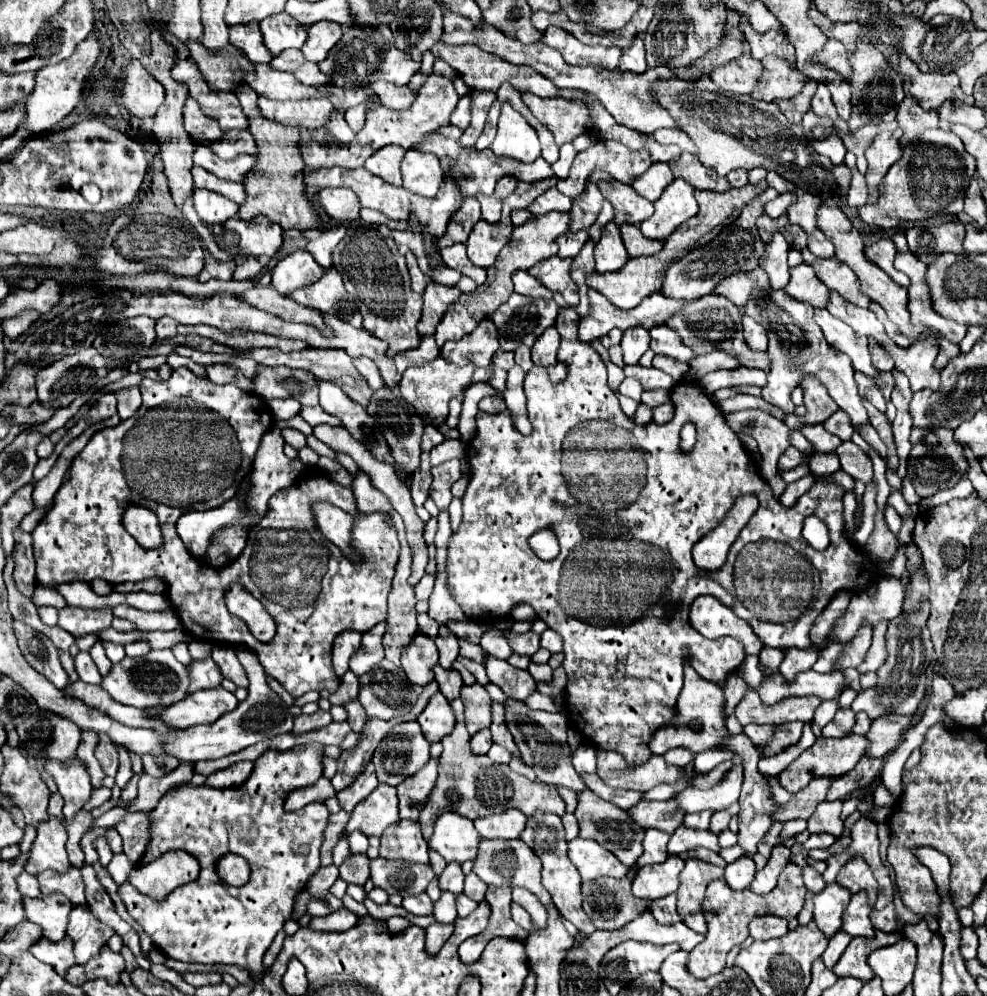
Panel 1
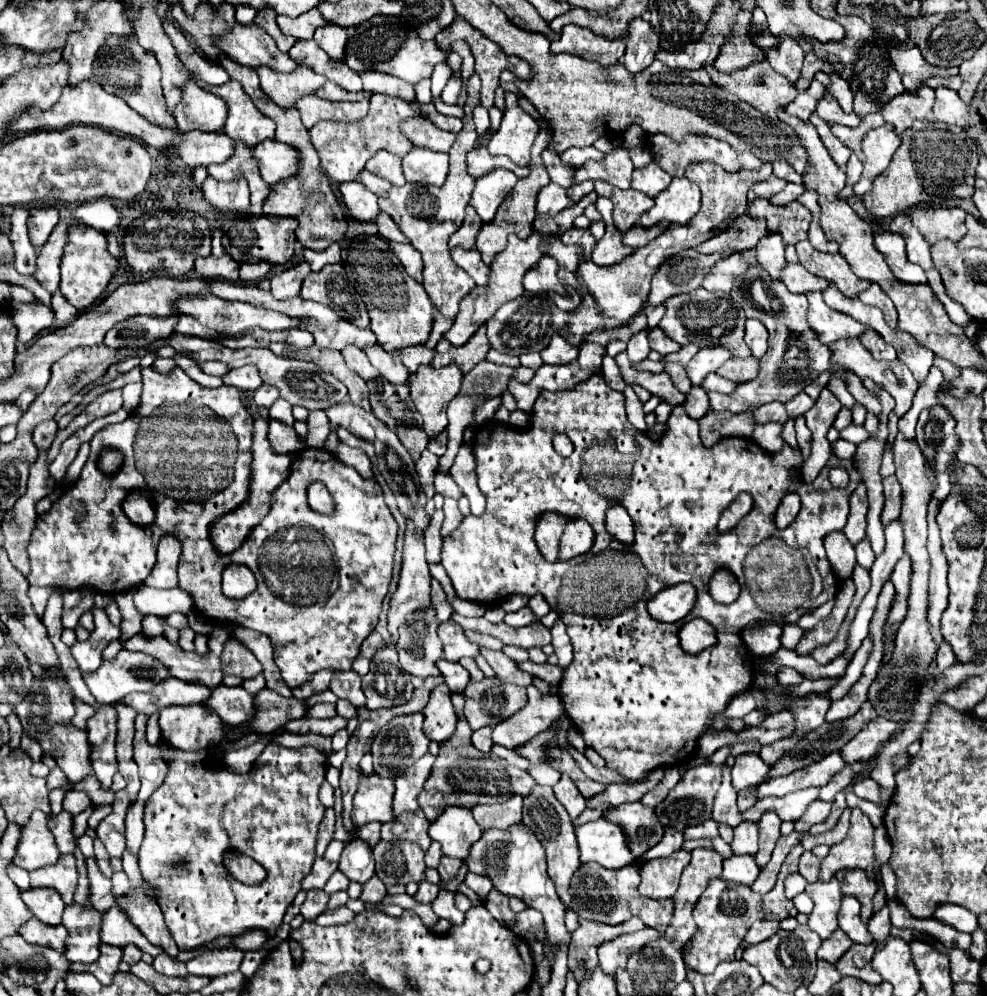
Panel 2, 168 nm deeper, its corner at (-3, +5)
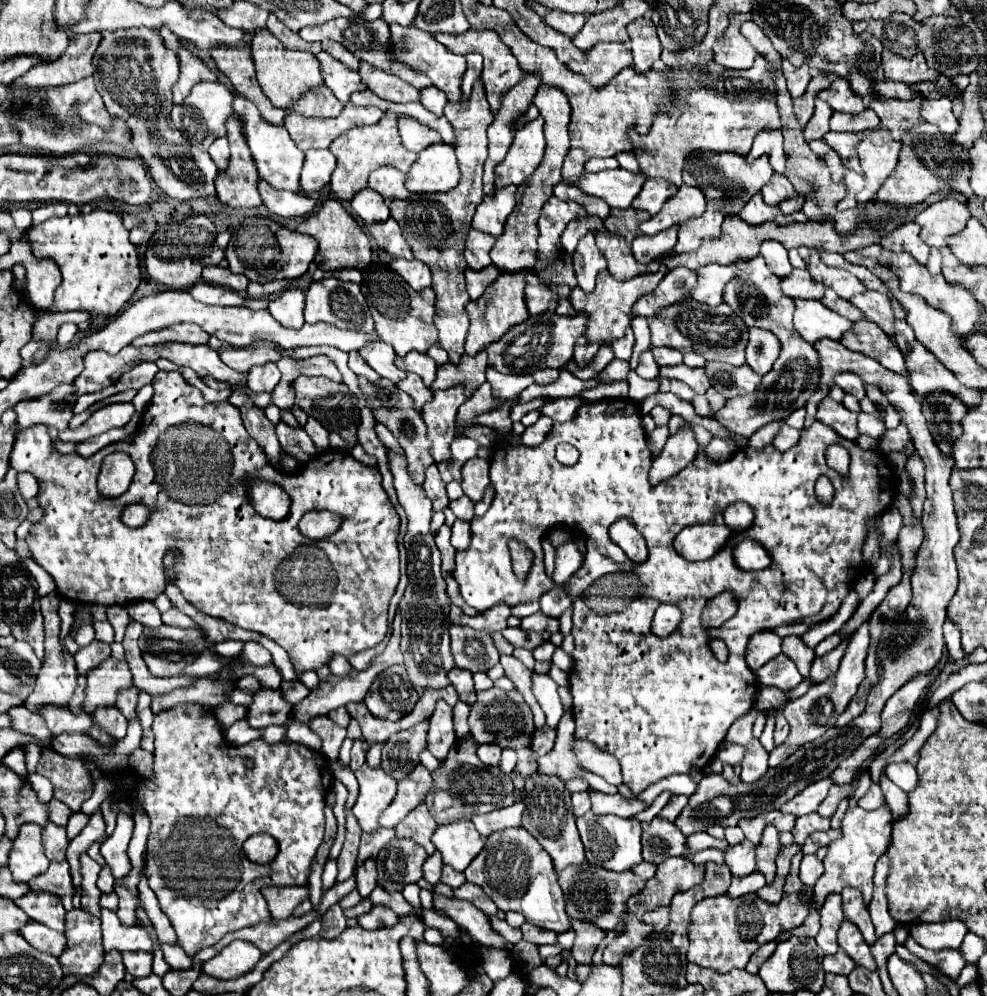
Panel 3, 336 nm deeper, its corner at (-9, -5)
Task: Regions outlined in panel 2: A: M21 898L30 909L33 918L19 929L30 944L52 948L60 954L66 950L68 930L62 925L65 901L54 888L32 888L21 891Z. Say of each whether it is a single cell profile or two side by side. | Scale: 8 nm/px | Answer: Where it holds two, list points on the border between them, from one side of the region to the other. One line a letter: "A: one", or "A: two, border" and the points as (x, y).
A: two, border (33, 917), (35, 916), (49, 925), (61, 923)

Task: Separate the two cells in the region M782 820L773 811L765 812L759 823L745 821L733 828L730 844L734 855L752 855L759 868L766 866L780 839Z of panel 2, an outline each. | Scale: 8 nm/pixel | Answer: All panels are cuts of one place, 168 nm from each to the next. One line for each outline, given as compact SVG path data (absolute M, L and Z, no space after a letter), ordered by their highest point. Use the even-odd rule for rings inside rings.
M773 811L765 812L759 821L759 849L754 855L756 864L759 868L766 866L771 858L771 854L780 839L782 820Z
M745 821L735 826L730 846L734 855L756 855L759 849L759 823Z

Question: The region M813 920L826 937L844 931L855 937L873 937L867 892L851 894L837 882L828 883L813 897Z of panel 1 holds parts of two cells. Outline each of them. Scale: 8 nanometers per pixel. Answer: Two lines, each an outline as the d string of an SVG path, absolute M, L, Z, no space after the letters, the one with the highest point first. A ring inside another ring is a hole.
M837 882L828 883L813 897L813 920L826 937L841 930L842 915L852 894Z
M867 892L852 894L847 908L843 911L841 930L849 933L851 938L873 937L875 930L870 920L871 910L872 907L868 904Z

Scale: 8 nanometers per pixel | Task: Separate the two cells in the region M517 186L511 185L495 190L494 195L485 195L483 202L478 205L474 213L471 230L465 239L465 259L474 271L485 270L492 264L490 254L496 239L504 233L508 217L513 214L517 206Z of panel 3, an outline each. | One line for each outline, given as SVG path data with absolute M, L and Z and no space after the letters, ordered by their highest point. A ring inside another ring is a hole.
M511 185L495 190L494 195L485 195L474 213L471 229L498 238L504 233L508 217L517 206L517 186Z
M471 229L465 239L465 259L474 271L485 270L492 264L490 254L496 242L490 234Z

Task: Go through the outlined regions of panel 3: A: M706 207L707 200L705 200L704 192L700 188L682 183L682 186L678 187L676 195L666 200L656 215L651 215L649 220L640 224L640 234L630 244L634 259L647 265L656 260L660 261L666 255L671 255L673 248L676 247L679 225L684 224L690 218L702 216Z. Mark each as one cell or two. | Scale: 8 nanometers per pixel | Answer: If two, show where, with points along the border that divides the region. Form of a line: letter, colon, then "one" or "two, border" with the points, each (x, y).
A: two, border (678, 225), (670, 225), (652, 235), (640, 234)

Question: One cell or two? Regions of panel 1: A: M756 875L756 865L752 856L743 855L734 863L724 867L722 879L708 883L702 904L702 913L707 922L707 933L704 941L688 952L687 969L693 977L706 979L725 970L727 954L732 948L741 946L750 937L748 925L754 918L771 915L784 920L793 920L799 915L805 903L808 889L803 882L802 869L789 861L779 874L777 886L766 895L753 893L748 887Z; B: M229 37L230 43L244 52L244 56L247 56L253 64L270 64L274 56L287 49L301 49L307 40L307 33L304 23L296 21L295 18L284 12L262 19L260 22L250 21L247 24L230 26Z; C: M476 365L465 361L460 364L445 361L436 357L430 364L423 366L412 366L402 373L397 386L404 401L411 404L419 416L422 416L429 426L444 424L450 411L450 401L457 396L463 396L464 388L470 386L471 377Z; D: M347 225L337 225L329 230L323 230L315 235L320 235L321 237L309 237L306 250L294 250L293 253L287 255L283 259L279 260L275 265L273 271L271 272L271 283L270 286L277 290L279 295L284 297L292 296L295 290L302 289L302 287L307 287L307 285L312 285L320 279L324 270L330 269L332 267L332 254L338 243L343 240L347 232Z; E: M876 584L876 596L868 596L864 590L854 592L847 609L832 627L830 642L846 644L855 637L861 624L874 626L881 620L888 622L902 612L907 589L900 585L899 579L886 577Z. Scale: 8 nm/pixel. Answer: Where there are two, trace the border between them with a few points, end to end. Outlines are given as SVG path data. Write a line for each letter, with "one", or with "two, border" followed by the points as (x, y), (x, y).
A: two, border (722, 879), (735, 890), (747, 889)
B: two, border (259, 22), (259, 31), (262, 35), (263, 44), (273, 56)
C: one
D: two, border (306, 249), (314, 260), (323, 270)
E: one

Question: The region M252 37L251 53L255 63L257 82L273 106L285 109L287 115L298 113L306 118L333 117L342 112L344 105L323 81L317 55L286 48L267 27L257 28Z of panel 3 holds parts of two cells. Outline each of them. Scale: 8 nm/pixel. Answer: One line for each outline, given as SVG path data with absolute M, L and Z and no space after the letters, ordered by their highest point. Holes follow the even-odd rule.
M267 27L257 28L252 37L251 53L255 63L257 82L273 106L288 109L294 102L298 102L308 90L325 85L317 55L312 52L286 48Z
M321 85L305 92L300 100L290 105L285 112L287 115L298 113L306 118L326 118L340 114L343 108L344 105L332 94L331 90L326 85Z

